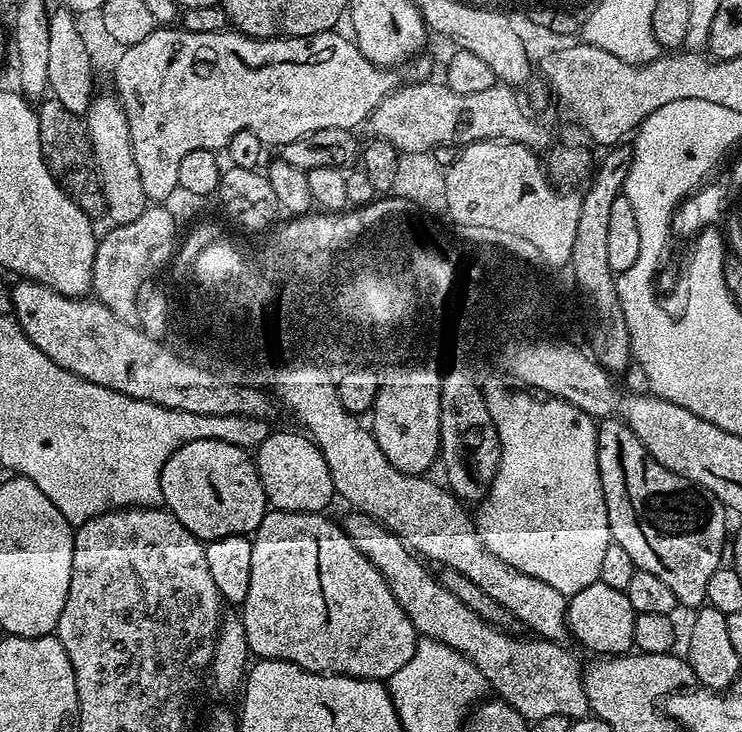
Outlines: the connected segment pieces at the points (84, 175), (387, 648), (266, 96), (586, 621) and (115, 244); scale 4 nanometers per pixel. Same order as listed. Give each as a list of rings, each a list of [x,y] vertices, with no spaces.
[[[44,98],[39,101],[36,117],[44,161],[50,174],[60,184],[60,189],[86,215],[93,218],[103,217],[105,215],[104,192],[100,189],[100,177],[96,174],[96,163],[92,157],[92,143],[88,137],[87,123],[77,113],[66,110],[66,106],[62,106],[62,102],[54,98]]]
[[[265,511],[262,522],[256,528],[251,537],[252,549],[250,550],[250,590],[246,594],[242,605],[242,619],[246,630],[246,642],[248,651],[253,657],[262,660],[285,660],[294,662],[294,666],[302,666],[302,670],[311,672],[326,672],[333,676],[353,676],[363,680],[378,680],[387,682],[391,676],[398,674],[406,662],[414,656],[418,633],[416,627],[406,618],[402,606],[390,594],[390,586],[386,586],[386,580],[371,562],[354,546],[354,542],[346,535],[343,527],[332,520],[327,520],[327,515],[314,512],[277,512]]]
[[[157,26],[156,29],[142,38],[142,42],[134,42],[127,45],[122,62],[115,68],[116,88],[114,95],[124,108],[124,113],[130,126],[130,142],[134,150],[134,162],[138,162],[138,175],[142,178],[142,190],[146,190],[149,201],[164,202],[164,199],[178,188],[178,166],[182,166],[182,158],[186,154],[191,154],[194,150],[217,150],[227,149],[230,138],[238,134],[238,130],[250,130],[262,138],[266,146],[283,146],[308,136],[312,131],[324,130],[327,127],[359,129],[359,124],[369,119],[372,111],[391,92],[396,91],[398,81],[396,72],[387,67],[380,67],[374,62],[368,61],[359,52],[359,47],[351,39],[339,36],[339,31],[323,32],[317,36],[285,36],[283,38],[273,38],[271,40],[256,40],[253,36],[245,36],[243,32],[235,30],[225,30],[222,32],[211,32],[210,34],[198,34],[197,32],[187,32],[182,26]]]
[[[594,583],[586,590],[578,590],[568,601],[568,630],[571,639],[601,657],[622,656],[634,648],[634,624],[638,613],[630,606],[627,592],[614,590],[614,586]]]
[[[150,206],[139,218],[129,224],[117,224],[109,227],[109,232],[99,237],[94,254],[94,274],[92,275],[92,292],[99,300],[127,324],[139,326],[143,331],[160,334],[164,328],[164,315],[168,312],[168,300],[156,289],[156,275],[169,267],[170,261],[178,247],[176,220],[164,209],[164,206]]]

